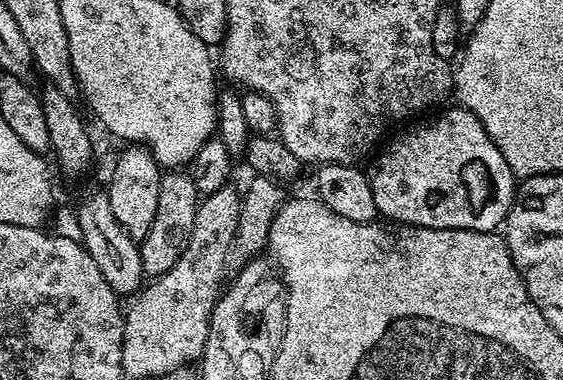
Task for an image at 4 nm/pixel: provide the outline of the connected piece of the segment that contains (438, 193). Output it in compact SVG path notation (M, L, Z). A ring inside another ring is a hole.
M463 106L456 108L445 107L441 116L436 116L433 120L428 120L425 124L416 124L413 128L408 128L405 132L400 132L384 148L384 153L380 156L380 161L373 168L370 168L368 181L374 190L374 206L381 217L397 224L413 224L423 228L453 228L454 230L474 230L475 232L495 232L503 225L504 220L510 215L512 202L516 199L516 190L518 187L517 177L512 175L510 166L506 158L502 158L502 150L486 134L482 122L470 109Z

